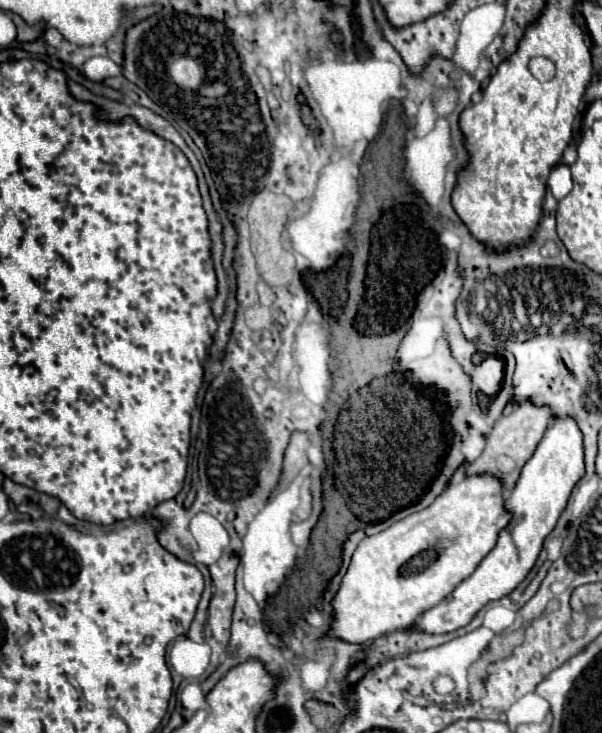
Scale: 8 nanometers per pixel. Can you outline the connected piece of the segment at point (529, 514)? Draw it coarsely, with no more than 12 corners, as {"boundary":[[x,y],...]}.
{"boundary":[[555,418],[505,498],[495,548],[415,628],[467,626],[511,594],[583,474],[583,434]]}

